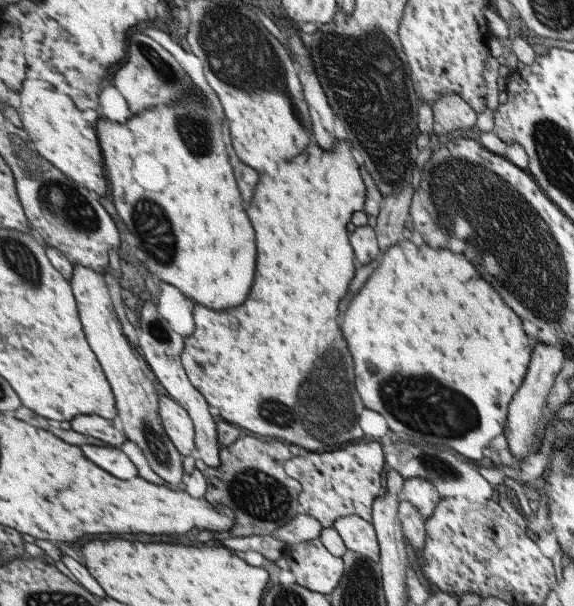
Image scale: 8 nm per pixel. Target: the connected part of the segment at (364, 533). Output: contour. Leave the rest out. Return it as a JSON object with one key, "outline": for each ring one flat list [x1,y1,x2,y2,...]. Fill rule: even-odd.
{"outline":[[353,514,336,520,334,528,349,550,358,552,375,562,380,559,380,546,372,523]]}

